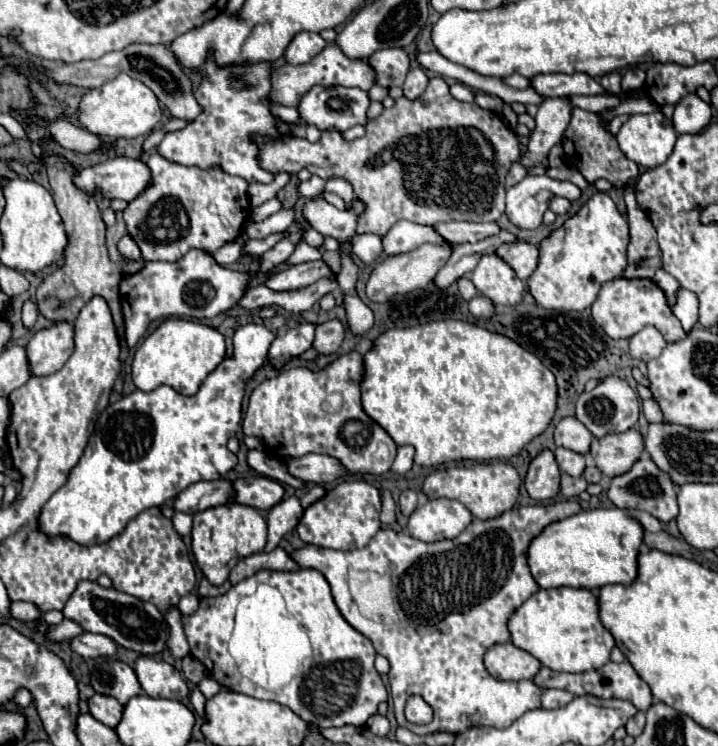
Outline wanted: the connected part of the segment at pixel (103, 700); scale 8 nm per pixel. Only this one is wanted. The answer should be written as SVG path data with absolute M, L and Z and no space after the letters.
M94 694L88 702L90 706L90 714L102 722L108 728L116 728L120 718L122 718L122 704L118 704L112 696L102 696L102 694Z

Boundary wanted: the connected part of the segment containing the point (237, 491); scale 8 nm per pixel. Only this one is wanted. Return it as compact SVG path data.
M264 476L238 478L232 482L232 490L232 500L236 504L246 504L258 510L270 510L284 496L284 488L276 480Z

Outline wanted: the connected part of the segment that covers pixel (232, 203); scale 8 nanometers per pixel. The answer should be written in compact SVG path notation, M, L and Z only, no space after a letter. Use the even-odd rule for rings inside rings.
M156 152L148 156L146 164L152 182L122 212L126 232L138 244L144 260L176 262L190 248L200 248L212 254L242 234L250 214L248 182L224 174L220 166L210 166L208 170L180 166L164 160Z

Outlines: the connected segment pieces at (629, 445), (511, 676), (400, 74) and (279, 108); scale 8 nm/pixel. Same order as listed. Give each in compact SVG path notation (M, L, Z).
M638 430L622 434L606 434L604 438L592 440L592 458L602 474L608 478L626 474L644 450L644 438Z
M512 642L492 646L484 656L484 664L496 680L532 680L542 666L538 658Z
M402 48L376 50L376 54L370 54L366 62L376 72L376 84L380 84L384 88L402 86L406 74L410 70L410 58Z
M272 105L271 113L286 122L297 122L300 114L297 107L288 107L282 105Z

